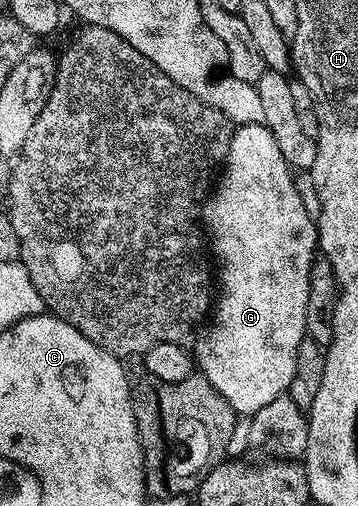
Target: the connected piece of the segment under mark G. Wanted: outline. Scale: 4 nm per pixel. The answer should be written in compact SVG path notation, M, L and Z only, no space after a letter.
M260 122L237 126L219 181L203 203L203 226L215 259L215 278L219 290L221 286L221 299L218 302L216 299L213 323L212 318L208 323L209 331L207 326L196 339L195 362L219 396L223 396L223 400L227 400L241 416L252 416L288 391L295 373L296 353L300 342L307 337L305 313L309 277L319 254L317 223L311 210L309 214L305 207L293 177L294 171L287 160L283 160L283 152L279 152L279 144L275 144L275 136L266 126Z

